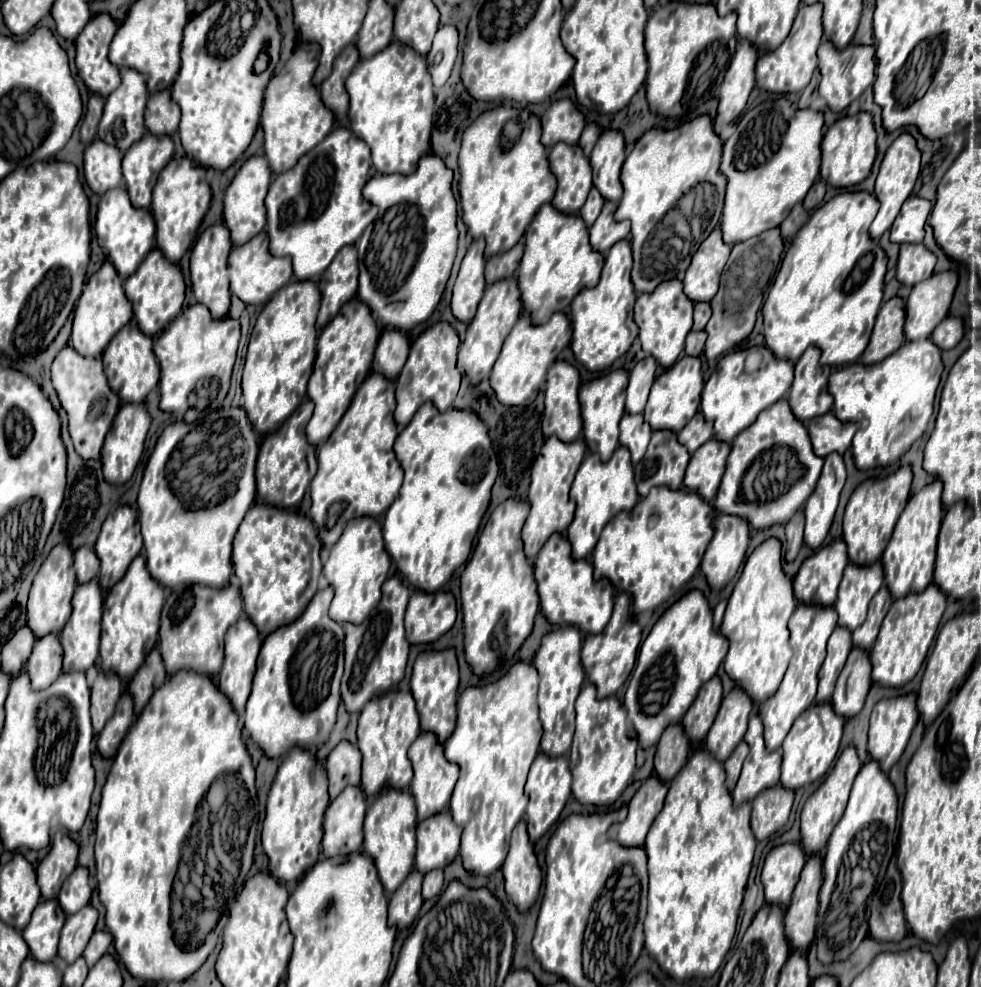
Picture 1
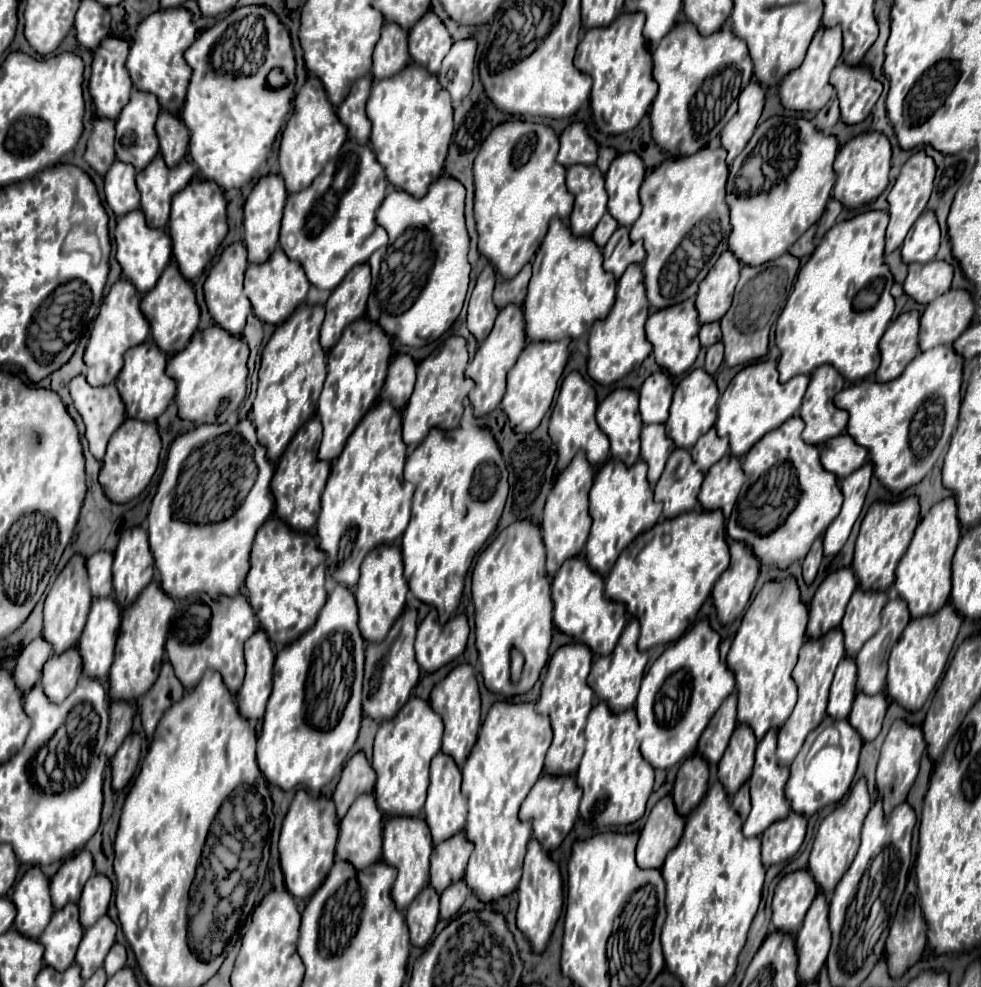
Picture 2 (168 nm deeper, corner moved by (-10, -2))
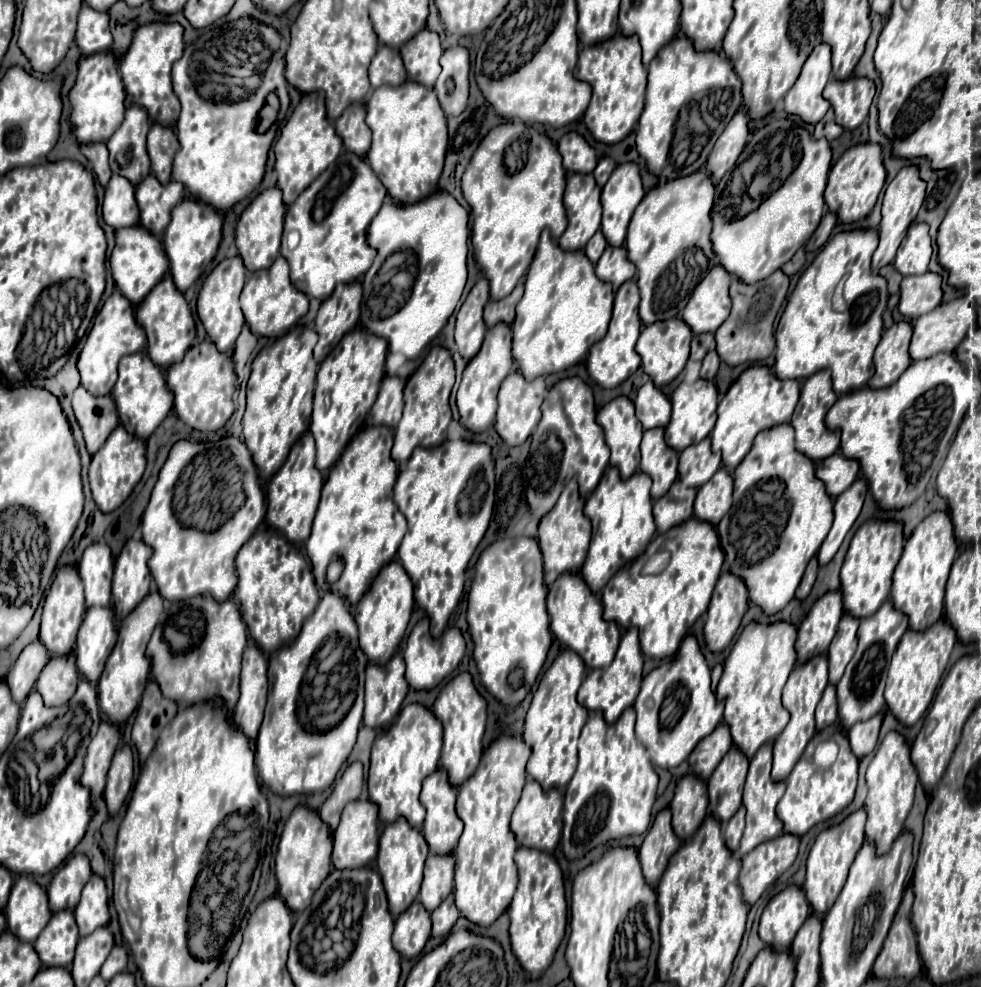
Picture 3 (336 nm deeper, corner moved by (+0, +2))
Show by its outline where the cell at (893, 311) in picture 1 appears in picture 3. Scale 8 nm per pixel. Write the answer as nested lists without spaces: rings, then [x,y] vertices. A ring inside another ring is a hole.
[[[898,322],[882,334],[882,340],[874,354],[874,376],[868,382],[868,388],[880,390],[892,386],[902,372],[912,364],[908,354],[912,338],[912,326],[908,322]]]

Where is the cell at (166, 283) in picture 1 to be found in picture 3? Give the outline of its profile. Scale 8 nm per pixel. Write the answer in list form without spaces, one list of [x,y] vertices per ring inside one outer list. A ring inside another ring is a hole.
[[[166,276],[148,296],[142,304],[136,306],[136,320],[144,328],[148,336],[148,356],[152,362],[160,368],[168,368],[176,364],[176,360],[184,358],[184,352],[192,346],[196,338],[196,322],[190,312],[190,306],[186,304],[182,292],[174,286],[172,278]]]

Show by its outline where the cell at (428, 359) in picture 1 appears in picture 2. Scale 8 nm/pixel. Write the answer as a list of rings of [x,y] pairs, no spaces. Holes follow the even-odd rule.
[[[448,336],[430,356],[418,362],[416,372],[416,388],[408,400],[408,406],[402,412],[402,440],[408,446],[418,446],[430,428],[452,430],[460,424],[464,404],[468,400],[470,388],[474,388],[472,380],[466,378],[464,370],[468,364],[468,348],[462,336]]]

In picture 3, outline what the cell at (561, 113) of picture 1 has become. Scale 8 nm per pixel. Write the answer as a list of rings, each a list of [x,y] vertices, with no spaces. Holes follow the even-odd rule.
[[[570,132],[560,140],[558,152],[564,158],[564,162],[562,162],[564,170],[572,172],[572,174],[592,174],[592,170],[598,164],[596,152],[576,132]]]

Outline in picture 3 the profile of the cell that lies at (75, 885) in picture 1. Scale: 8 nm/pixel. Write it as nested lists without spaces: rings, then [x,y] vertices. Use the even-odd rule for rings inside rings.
[[[92,876],[82,890],[82,900],[74,910],[80,936],[90,936],[96,928],[102,928],[110,922],[108,910],[108,890],[102,876]]]

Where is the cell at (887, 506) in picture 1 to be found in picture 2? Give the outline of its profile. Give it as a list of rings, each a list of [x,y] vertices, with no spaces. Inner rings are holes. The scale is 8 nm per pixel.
[[[912,494],[902,498],[900,502],[874,502],[860,526],[860,534],[856,540],[856,552],[852,568],[856,572],[858,584],[864,590],[888,590],[894,582],[894,570],[906,552],[912,534],[920,522],[918,512],[918,498]]]

